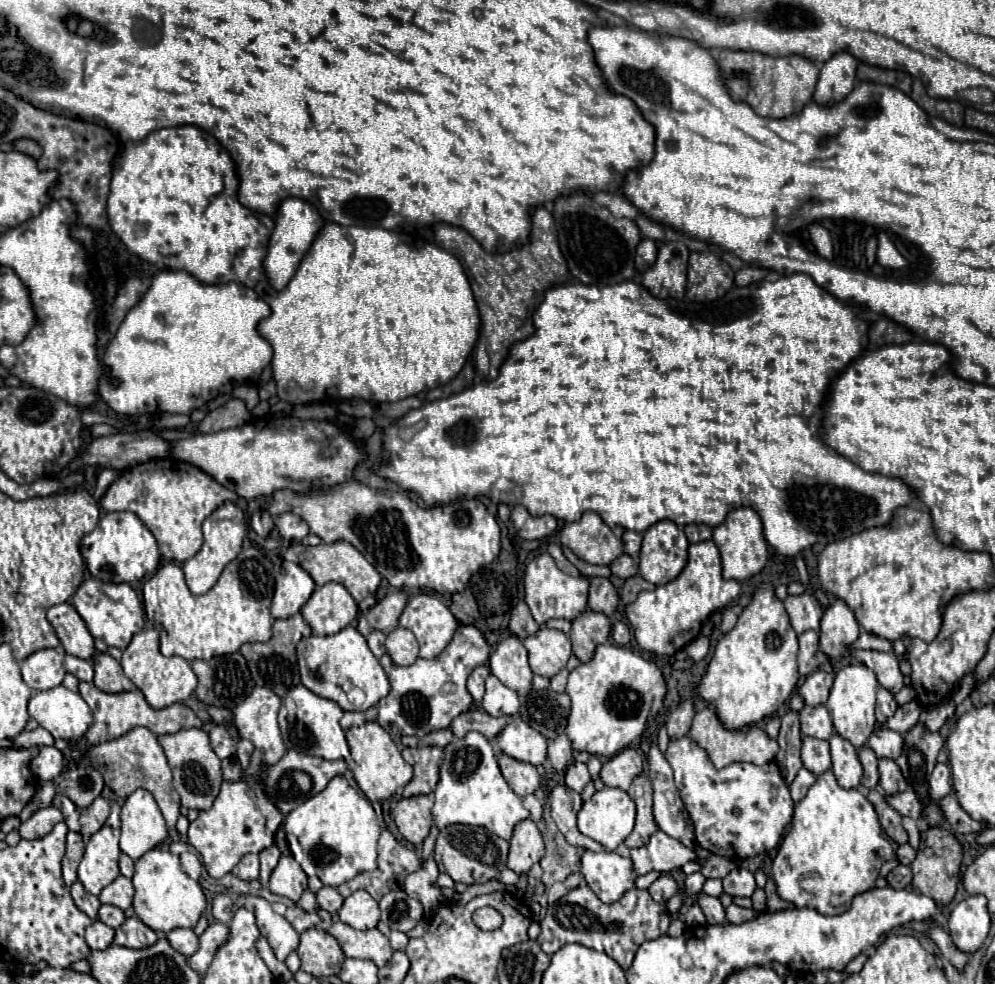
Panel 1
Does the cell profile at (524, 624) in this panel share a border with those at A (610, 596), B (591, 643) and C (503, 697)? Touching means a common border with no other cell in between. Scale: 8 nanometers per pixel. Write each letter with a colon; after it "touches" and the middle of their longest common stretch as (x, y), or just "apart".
A: apart
B: apart
C: apart

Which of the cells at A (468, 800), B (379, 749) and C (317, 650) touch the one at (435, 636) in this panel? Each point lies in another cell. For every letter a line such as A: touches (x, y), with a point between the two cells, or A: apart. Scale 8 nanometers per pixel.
A: apart
B: apart
C: apart

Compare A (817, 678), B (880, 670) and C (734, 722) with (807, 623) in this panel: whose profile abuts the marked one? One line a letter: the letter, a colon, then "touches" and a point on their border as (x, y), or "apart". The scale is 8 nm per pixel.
A: apart
B: apart
C: touches (789, 619)

